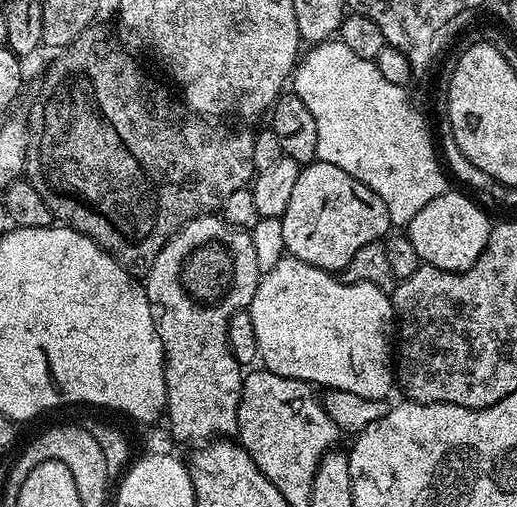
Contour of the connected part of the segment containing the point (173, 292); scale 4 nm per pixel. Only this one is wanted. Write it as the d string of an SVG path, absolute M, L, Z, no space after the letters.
M217 213L198 215L179 228L165 242L159 257L155 257L144 276L145 295L153 307L153 318L157 321L157 332L165 350L167 427L176 442L178 439L181 443L205 445L236 432L243 367L235 361L229 348L227 325L235 312L248 308L258 278L252 234L248 230L233 227Z

